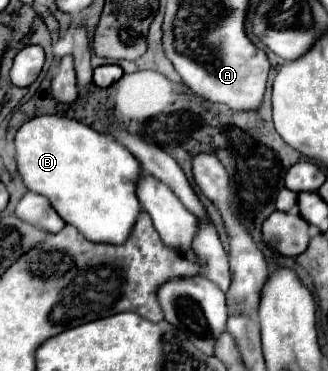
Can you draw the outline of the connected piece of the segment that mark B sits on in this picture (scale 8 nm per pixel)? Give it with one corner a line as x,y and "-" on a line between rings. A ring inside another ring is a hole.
40,115
26,121
16,133
16,163
26,187
34,193
48,197
50,205
62,215
62,219
74,225
82,235
94,243
124,243
134,229
138,215
144,211
138,195
136,183
144,175
142,167
126,147
122,147
114,137
98,133
96,129
62,115

